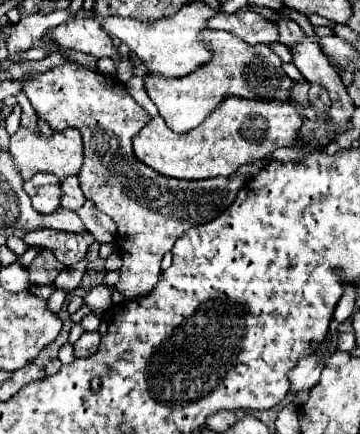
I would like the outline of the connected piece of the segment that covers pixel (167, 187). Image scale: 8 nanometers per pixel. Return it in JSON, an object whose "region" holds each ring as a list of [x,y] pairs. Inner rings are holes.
{"region":[[[65,62],[65,68],[59,70],[25,74],[23,92],[37,116],[45,118],[55,132],[65,128],[81,130],[87,174],[79,174],[79,184],[85,198],[93,200],[117,224],[123,266],[115,290],[123,300],[147,296],[159,282],[163,254],[173,248],[175,240],[189,228],[215,220],[233,204],[243,186],[237,176],[211,180],[165,178],[139,162],[133,154],[131,138],[145,126],[149,114],[127,94],[125,84],[115,78],[105,78],[77,62]]]}

